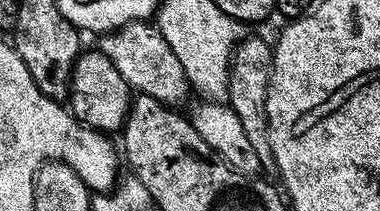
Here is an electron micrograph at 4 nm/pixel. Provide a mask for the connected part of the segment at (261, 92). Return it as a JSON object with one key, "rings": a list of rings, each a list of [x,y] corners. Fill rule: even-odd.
{"rings":[[[250,36],[239,41],[235,55],[231,58],[231,77],[227,87],[226,103],[233,110],[233,114],[237,114],[253,150],[257,150],[257,158],[261,158],[263,172],[271,174],[275,172],[275,159],[273,158],[273,146],[269,146],[269,134],[267,133],[267,91],[271,85],[270,67],[273,48],[261,37]]]}

